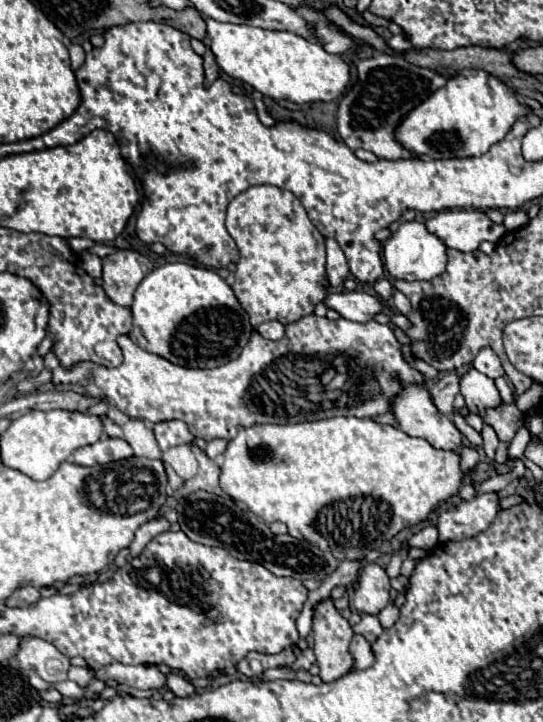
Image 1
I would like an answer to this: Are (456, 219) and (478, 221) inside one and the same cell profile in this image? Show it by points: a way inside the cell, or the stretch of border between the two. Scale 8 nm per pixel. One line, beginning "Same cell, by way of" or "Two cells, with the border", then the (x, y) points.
Same cell, by way of (468, 218)

